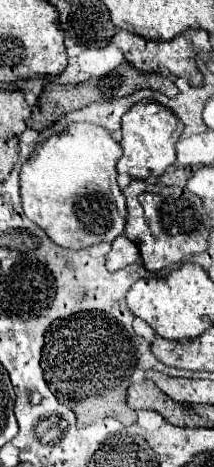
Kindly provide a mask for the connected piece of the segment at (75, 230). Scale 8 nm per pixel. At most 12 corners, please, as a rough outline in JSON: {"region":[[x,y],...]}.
{"region":[[89,123],[21,167],[25,215],[63,249],[125,229],[123,155]]}

